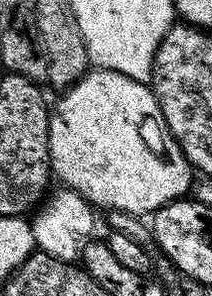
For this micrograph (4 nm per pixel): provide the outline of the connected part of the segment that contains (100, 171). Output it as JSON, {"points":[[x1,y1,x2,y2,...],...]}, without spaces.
{"points":[[94,68,59,98,50,115,50,169,63,187,77,190,95,207,110,206,111,211,135,216,153,215,164,204,191,193,195,171,166,126,160,104,147,83]]}

